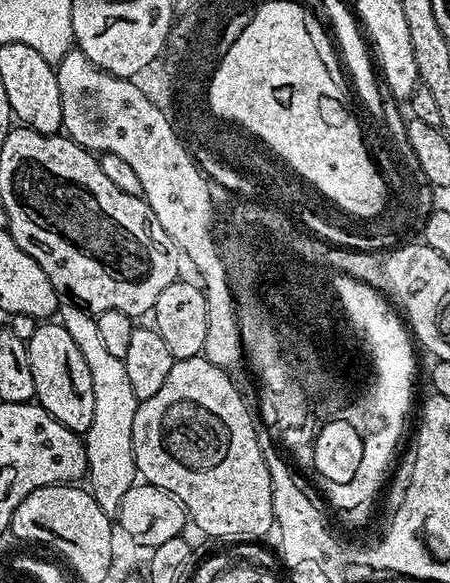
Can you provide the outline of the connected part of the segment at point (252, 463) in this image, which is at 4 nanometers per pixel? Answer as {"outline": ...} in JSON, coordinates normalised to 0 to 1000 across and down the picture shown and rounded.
{"outline":[[[447,609],[387,621],[382,626],[382,640],[373,640],[373,648],[364,652],[364,662],[338,681],[329,681],[309,690],[307,707],[293,722],[298,796],[307,799],[307,815],[313,816],[322,827],[347,832],[373,846],[382,846],[382,852],[391,852],[413,868],[420,895],[429,899],[429,902],[433,897],[453,916],[469,918],[476,925],[582,925],[598,911],[602,916],[602,913],[611,909],[600,813],[596,811],[596,798],[587,791],[582,772],[573,762],[576,734],[569,731],[567,714],[560,710],[560,705],[560,714],[556,714],[556,705],[547,700],[547,691],[538,686],[538,678],[529,672],[527,660],[511,650],[518,648],[513,648],[504,638],[480,626],[471,626],[471,619],[451,616]]]}

